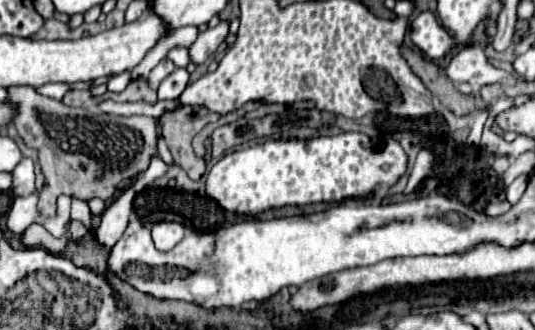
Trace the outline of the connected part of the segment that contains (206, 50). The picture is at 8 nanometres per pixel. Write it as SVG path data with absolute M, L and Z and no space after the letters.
M220 21L218 27L202 31L194 41L194 45L188 49L190 61L196 65L202 65L212 53L216 53L216 49L224 43L226 35L228 35L228 21Z

